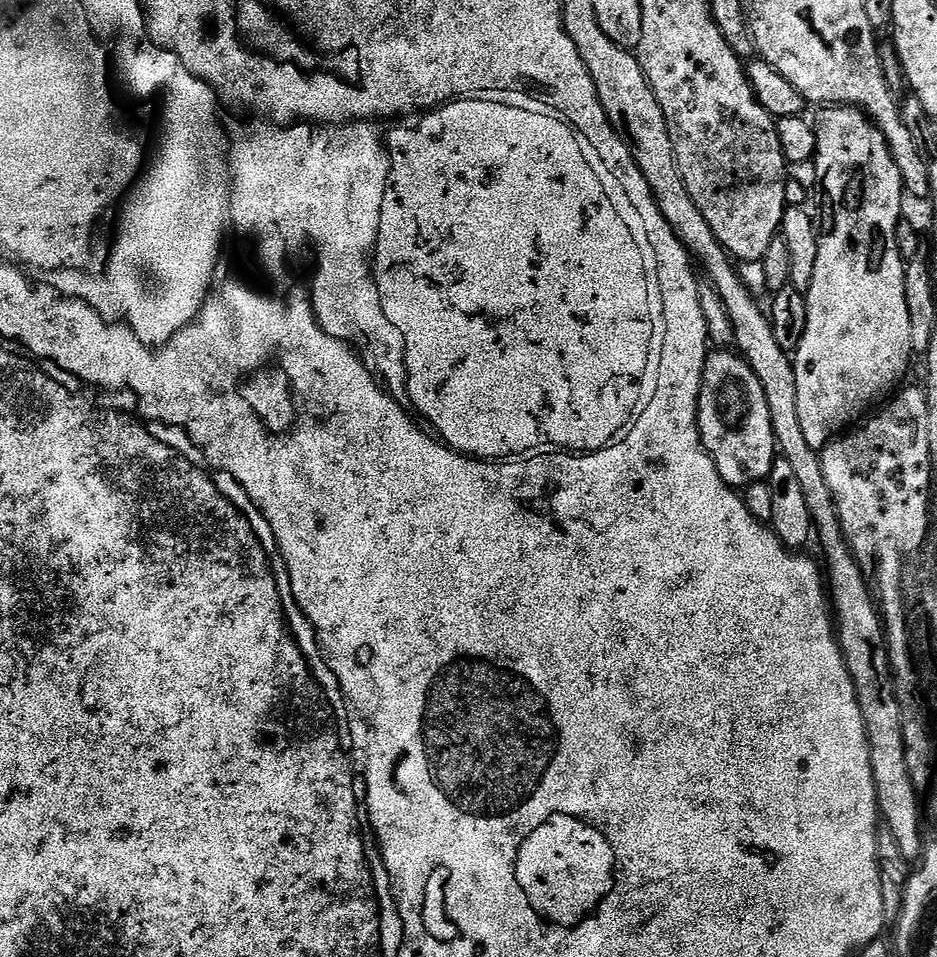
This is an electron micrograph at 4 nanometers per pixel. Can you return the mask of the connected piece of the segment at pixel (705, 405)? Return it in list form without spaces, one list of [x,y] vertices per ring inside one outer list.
[[[712,350],[704,360],[704,373],[700,383],[700,409],[696,415],[700,428],[700,443],[714,462],[718,474],[729,488],[743,490],[759,480],[767,481],[772,463],[778,458],[776,435],[772,429],[770,406],[766,406],[766,390],[748,361],[735,350]]]

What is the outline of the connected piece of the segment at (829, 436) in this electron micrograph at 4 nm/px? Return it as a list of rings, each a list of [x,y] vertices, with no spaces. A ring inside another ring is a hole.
[[[828,106],[821,112],[824,113],[821,114],[820,121],[817,119],[814,124],[816,129],[814,161],[817,166],[819,187],[822,190],[824,188],[824,224],[822,220],[822,227],[818,232],[820,238],[818,242],[818,262],[814,266],[814,278],[810,282],[806,293],[808,321],[801,342],[794,351],[796,381],[798,382],[798,423],[802,425],[802,435],[805,436],[806,442],[810,442],[810,446],[817,450],[826,447],[830,441],[835,440],[849,426],[855,425],[861,419],[859,416],[871,404],[877,403],[876,405],[879,405],[897,387],[895,384],[903,378],[908,363],[914,359],[912,343],[910,342],[910,310],[906,310],[906,282],[904,281],[906,261],[900,256],[898,242],[895,240],[896,227],[902,219],[900,211],[904,208],[904,200],[906,201],[906,189],[902,182],[902,174],[890,154],[886,138],[878,131],[876,125],[873,124],[871,118],[865,112],[860,111],[859,108],[849,108],[847,106]]]

